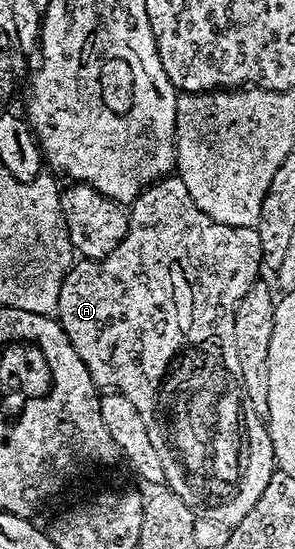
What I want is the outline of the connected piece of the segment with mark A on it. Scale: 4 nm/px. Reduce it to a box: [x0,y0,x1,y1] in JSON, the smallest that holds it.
[57,176,276,527]

